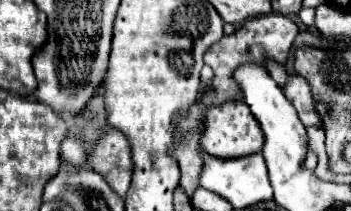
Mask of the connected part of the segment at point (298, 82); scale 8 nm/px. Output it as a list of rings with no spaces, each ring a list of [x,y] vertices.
[[[288,73],[288,81],[284,85],[284,95],[296,107],[298,117],[304,125],[318,125],[320,127],[310,87],[308,87],[306,79],[300,73]]]

